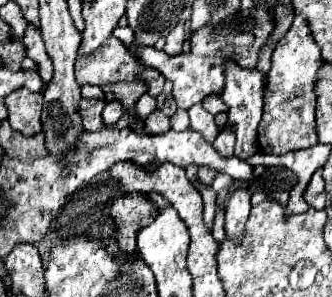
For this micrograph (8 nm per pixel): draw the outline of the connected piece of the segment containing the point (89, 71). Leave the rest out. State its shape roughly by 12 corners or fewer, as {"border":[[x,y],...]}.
{"border":[[117,37],[77,57],[83,85],[141,79],[151,97],[165,77],[145,67]]}

